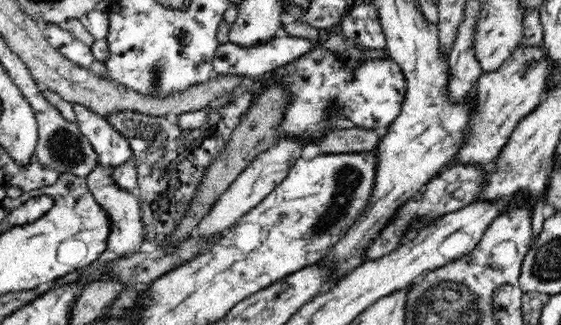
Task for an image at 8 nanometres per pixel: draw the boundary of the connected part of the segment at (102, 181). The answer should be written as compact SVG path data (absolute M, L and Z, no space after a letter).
M98 163L85 179L96 203L108 212L110 223L112 223L107 250L116 253L120 258L128 258L132 254L138 254L140 245L146 241L144 224L140 215L140 202L136 192L128 193L126 190L119 188L118 183L114 181L114 177L110 173L111 171L112 169L104 168Z

